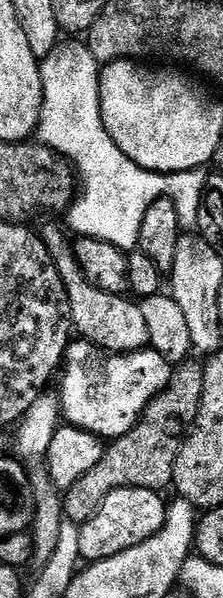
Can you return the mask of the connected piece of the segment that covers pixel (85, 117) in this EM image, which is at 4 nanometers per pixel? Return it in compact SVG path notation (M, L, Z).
M61 41L40 63L42 77L42 109L40 110L40 126L38 139L43 146L48 147L57 155L64 156L74 168L78 176L78 183L82 190L77 194L66 218L72 222L71 230L77 231L77 236L86 239L97 239L109 243L128 253L139 244L140 230L147 210L160 196L175 200L181 224L188 227L197 222L200 208L200 197L190 191L191 176L187 172L172 172L171 175L161 175L155 171L147 171L139 167L110 137L106 125L102 121L100 108L100 72L102 64L96 60L94 53L90 53L87 42L67 43Z

